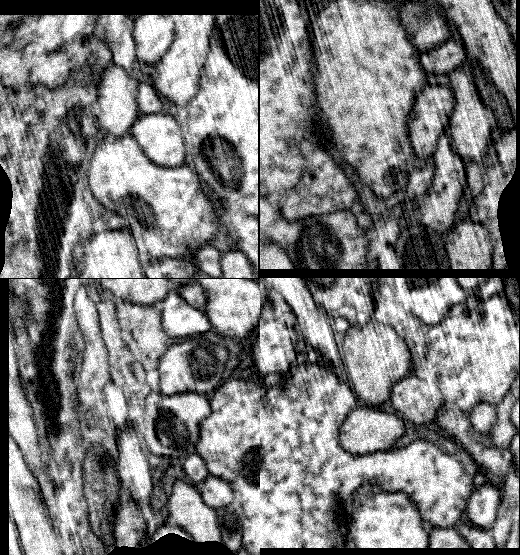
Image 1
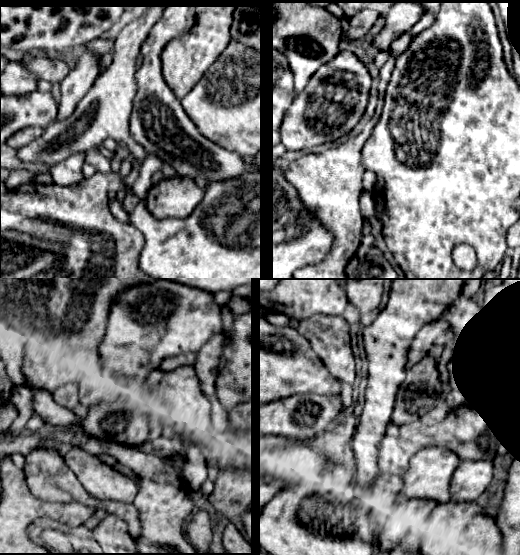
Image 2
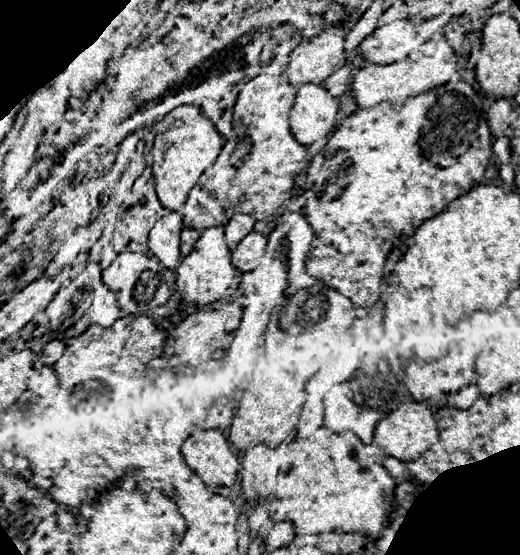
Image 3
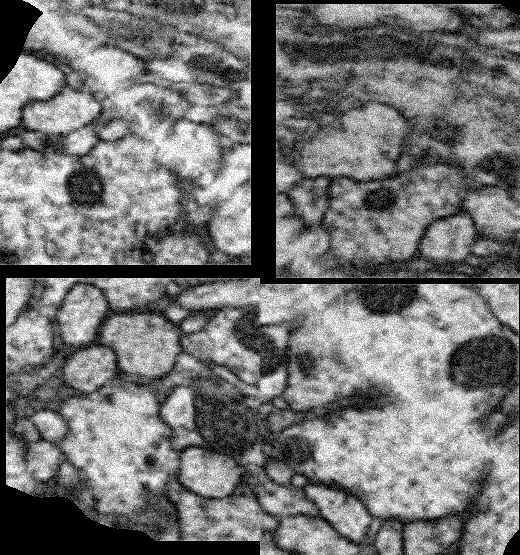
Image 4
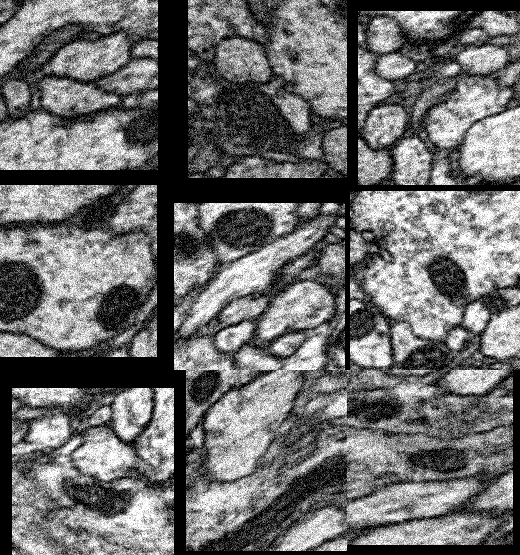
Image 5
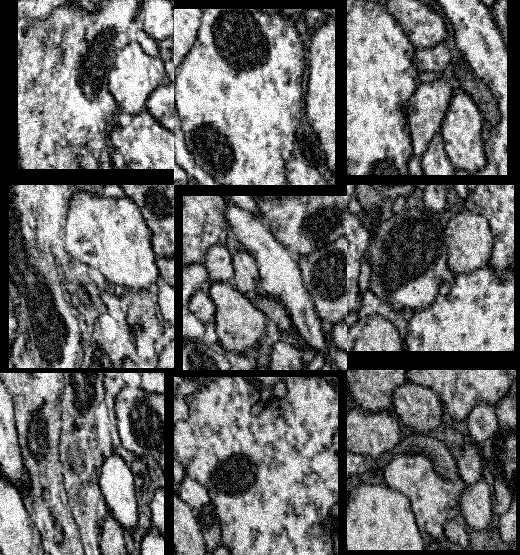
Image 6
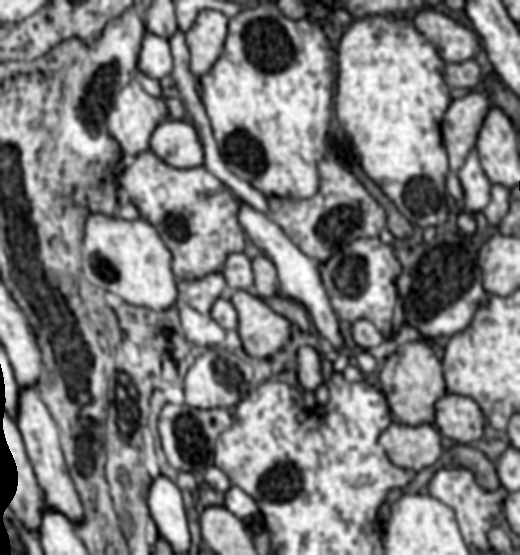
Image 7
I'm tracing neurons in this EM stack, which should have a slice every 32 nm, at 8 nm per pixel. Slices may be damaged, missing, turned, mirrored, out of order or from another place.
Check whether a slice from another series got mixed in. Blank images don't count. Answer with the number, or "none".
2

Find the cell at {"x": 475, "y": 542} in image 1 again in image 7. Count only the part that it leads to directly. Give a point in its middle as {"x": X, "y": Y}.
{"x": 497, "y": 538}

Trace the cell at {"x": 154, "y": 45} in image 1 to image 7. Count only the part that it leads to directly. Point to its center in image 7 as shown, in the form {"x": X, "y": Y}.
{"x": 157, "y": 58}

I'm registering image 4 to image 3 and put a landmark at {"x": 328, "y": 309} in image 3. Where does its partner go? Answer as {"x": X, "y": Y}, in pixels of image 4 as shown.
{"x": 265, "y": 374}

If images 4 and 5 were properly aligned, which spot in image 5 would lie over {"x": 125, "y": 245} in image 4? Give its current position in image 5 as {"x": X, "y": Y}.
{"x": 390, "y": 237}

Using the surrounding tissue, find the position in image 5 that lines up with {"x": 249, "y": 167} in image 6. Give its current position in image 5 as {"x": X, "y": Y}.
{"x": 126, "y": 271}

